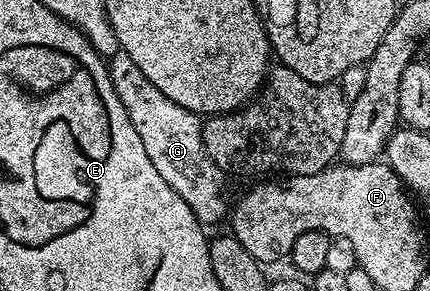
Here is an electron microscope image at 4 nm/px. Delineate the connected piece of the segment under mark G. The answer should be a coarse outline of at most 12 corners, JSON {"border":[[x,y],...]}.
{"border":[[119,49],[111,85],[151,165],[203,225],[224,220],[226,172],[202,116]]}

